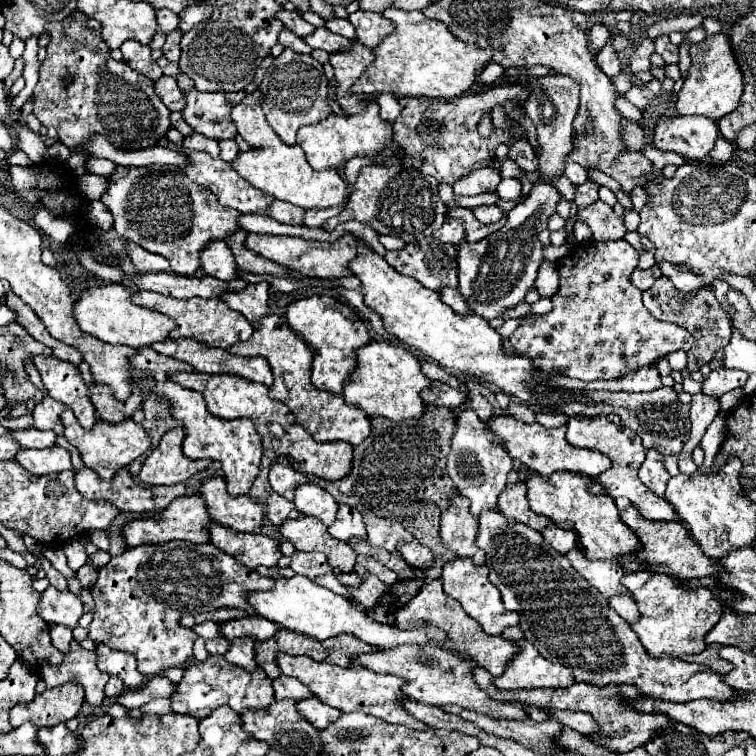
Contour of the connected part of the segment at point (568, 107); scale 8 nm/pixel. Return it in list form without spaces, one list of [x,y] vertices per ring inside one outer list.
[[[545,75],[529,79],[525,87],[531,89],[531,97],[527,97],[523,109],[533,119],[539,135],[539,145],[543,149],[543,153],[539,155],[539,173],[545,179],[561,177],[565,169],[563,159],[567,153],[571,153],[571,133],[573,133],[571,123],[579,107],[579,83],[567,75]]]

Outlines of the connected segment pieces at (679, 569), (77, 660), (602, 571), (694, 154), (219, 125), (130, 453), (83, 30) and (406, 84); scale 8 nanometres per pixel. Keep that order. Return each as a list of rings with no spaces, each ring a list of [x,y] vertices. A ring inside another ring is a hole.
[[[629,505],[625,511],[621,511],[621,521],[633,529],[633,533],[637,535],[637,539],[641,541],[643,549],[633,553],[631,557],[627,557],[623,561],[625,569],[631,571],[639,571],[645,567],[659,567],[659,573],[665,571],[667,575],[675,573],[677,577],[685,577],[685,579],[693,579],[693,577],[707,577],[707,575],[719,575],[719,561],[705,557],[703,551],[699,549],[699,545],[693,541],[693,537],[687,533],[687,527],[679,521],[649,521],[645,519],[639,509],[635,509],[635,505]]]
[[[71,641],[71,647],[65,653],[61,665],[43,665],[43,669],[39,669],[39,675],[45,681],[47,689],[63,685],[67,681],[75,681],[85,687],[89,705],[99,707],[105,701],[103,687],[107,685],[109,675],[99,671],[95,663],[95,651],[83,649],[77,641]]]
[[[571,549],[571,553],[565,555],[571,565],[575,567],[577,573],[581,573],[581,577],[585,577],[589,581],[591,587],[595,587],[603,597],[613,597],[613,595],[621,595],[627,593],[627,589],[623,589],[621,585],[621,577],[623,577],[623,567],[615,561],[589,561],[579,549]]]
[[[661,117],[653,133],[653,143],[661,151],[675,151],[687,159],[703,161],[709,157],[715,137],[717,125],[707,117]]]
[[[195,87],[183,91],[185,95],[185,109],[181,111],[183,119],[189,127],[205,137],[211,139],[233,139],[237,129],[229,119],[231,107],[237,105],[245,93],[225,93],[225,91],[197,91]]]
[[[65,409],[59,417],[63,421],[67,441],[81,453],[83,463],[89,465],[105,481],[111,481],[113,475],[121,467],[127,467],[131,461],[135,461],[139,455],[143,455],[151,447],[151,439],[147,437],[145,429],[141,425],[137,425],[133,419],[125,419],[119,425],[111,425],[111,423],[107,423],[103,419],[97,419],[97,423],[91,429],[83,429],[79,425],[79,421],[75,419],[73,411]]]
[[[75,11],[67,21],[51,23],[47,25],[45,35],[51,37],[47,45],[47,59],[39,67],[39,83],[33,91],[33,115],[41,121],[45,127],[55,127],[59,133],[59,141],[67,145],[69,149],[87,143],[91,133],[105,135],[113,145],[119,145],[123,149],[145,149],[157,143],[157,139],[165,137],[165,133],[171,129],[169,121],[169,109],[161,103],[159,97],[153,93],[153,81],[135,73],[125,61],[115,61],[109,55],[109,47],[103,45],[97,31],[87,27],[89,17],[81,11]],[[73,75],[73,85],[63,87],[63,77]]]
[[[389,7],[385,9],[383,17],[387,17],[395,29],[373,49],[375,61],[351,87],[353,95],[393,93],[395,97],[457,97],[471,89],[471,85],[477,81],[475,69],[485,67],[493,55],[491,49],[481,49],[477,45],[459,41],[451,35],[447,25],[427,19],[421,11],[401,11]]]

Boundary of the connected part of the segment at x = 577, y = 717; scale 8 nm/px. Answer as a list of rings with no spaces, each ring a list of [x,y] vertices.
[[[557,711],[557,713],[551,713],[553,715],[553,719],[555,721],[559,721],[561,725],[567,725],[567,727],[571,727],[573,731],[577,731],[577,733],[595,733],[595,729],[597,729],[597,725],[595,725],[595,721],[591,721],[591,717],[587,715],[587,713],[571,713],[571,711]]]

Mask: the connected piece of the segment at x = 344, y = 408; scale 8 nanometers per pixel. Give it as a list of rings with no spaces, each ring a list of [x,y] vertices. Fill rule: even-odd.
[[[279,315],[261,317],[259,327],[253,331],[251,339],[231,345],[229,351],[235,355],[245,355],[245,357],[259,355],[269,361],[273,379],[275,379],[275,383],[269,391],[269,397],[283,401],[295,413],[295,421],[299,421],[299,425],[303,425],[303,429],[307,429],[307,433],[315,441],[319,441],[319,443],[345,441],[351,445],[359,445],[359,443],[363,443],[363,439],[369,437],[371,421],[363,411],[359,411],[353,405],[347,405],[341,395],[315,389],[315,385],[311,383],[313,351],[307,347],[307,343],[299,335],[295,335],[287,327],[285,317],[279,317]]]

